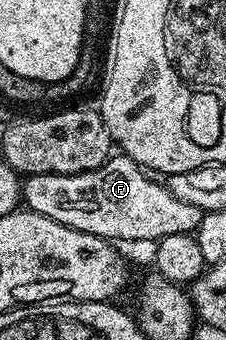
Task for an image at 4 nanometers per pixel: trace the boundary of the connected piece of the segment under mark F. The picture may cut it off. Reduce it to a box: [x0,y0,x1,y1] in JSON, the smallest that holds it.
[22,154,203,242]

